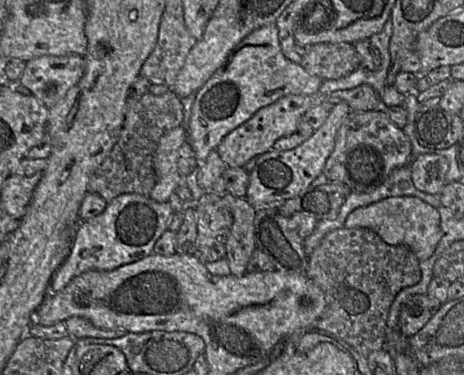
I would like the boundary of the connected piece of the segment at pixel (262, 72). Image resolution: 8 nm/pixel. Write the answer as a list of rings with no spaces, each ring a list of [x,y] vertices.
[[[275,24],[253,31],[234,47],[226,63],[194,94],[189,143],[196,160],[203,162],[228,133],[250,119],[260,108],[285,96],[318,93],[323,81],[284,56]]]

